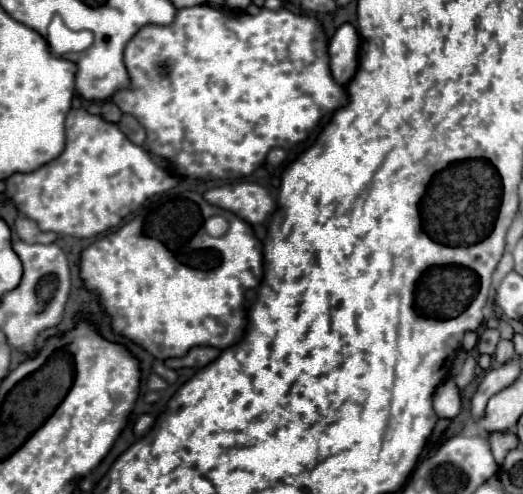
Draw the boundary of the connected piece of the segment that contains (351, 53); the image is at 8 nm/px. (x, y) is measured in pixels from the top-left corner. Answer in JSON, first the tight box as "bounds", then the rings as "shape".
{"bounds":[329,23,361,85],"shape":[[[351,23],[341,25],[329,41],[331,73],[337,83],[347,85],[359,67],[361,37]]]}

